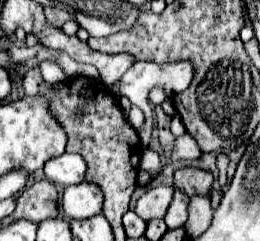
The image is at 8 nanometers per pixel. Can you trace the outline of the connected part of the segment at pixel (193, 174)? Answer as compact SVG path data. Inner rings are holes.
M180 168L174 172L174 188L188 196L206 196L212 188L212 174L200 168Z

